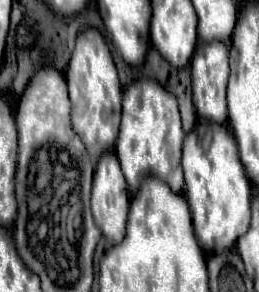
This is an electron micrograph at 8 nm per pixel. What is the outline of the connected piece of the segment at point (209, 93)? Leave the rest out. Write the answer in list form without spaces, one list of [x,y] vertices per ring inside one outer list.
[[[200,42],[192,56],[194,108],[200,118],[226,124],[228,76],[228,46],[220,42]]]

